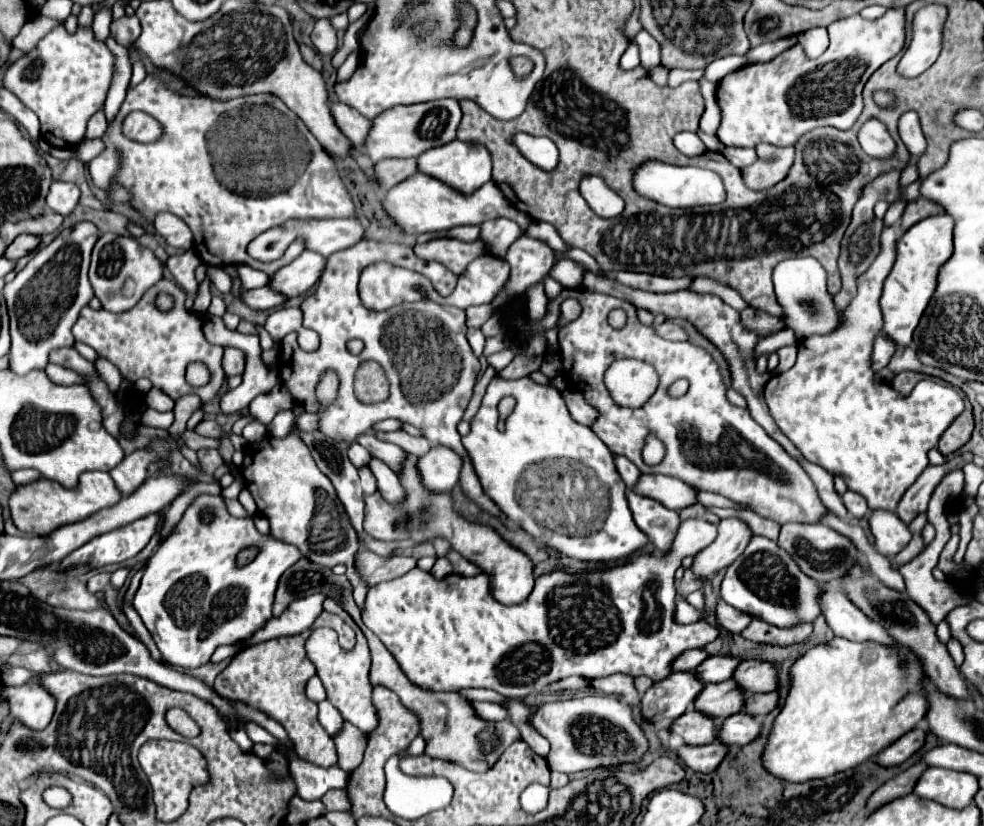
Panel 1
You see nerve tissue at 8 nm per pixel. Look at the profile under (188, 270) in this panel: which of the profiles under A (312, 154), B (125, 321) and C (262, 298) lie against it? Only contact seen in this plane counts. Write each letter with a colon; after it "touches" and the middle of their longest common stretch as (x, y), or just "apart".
A: touches (198, 255)
B: touches (180, 286)
C: apart

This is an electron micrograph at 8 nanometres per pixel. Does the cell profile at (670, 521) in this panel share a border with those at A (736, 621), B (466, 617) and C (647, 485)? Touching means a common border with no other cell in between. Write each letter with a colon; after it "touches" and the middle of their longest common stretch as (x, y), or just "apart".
A: apart
B: touches (672, 544)
C: touches (654, 499)

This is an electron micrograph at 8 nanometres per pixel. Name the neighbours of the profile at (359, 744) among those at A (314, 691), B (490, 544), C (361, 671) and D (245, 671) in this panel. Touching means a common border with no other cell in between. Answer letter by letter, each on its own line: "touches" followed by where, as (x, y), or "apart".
A: apart
B: apart
C: touches (355, 726)
D: touches (336, 749)

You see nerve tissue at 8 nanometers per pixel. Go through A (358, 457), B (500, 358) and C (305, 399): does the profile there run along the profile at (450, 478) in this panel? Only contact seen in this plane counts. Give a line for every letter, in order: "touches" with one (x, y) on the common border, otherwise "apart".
A: apart
B: apart
C: touches (454, 453)

